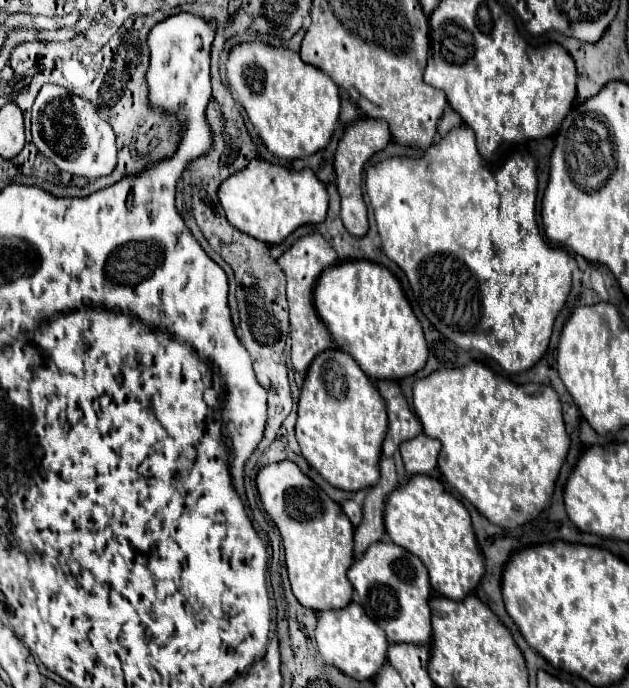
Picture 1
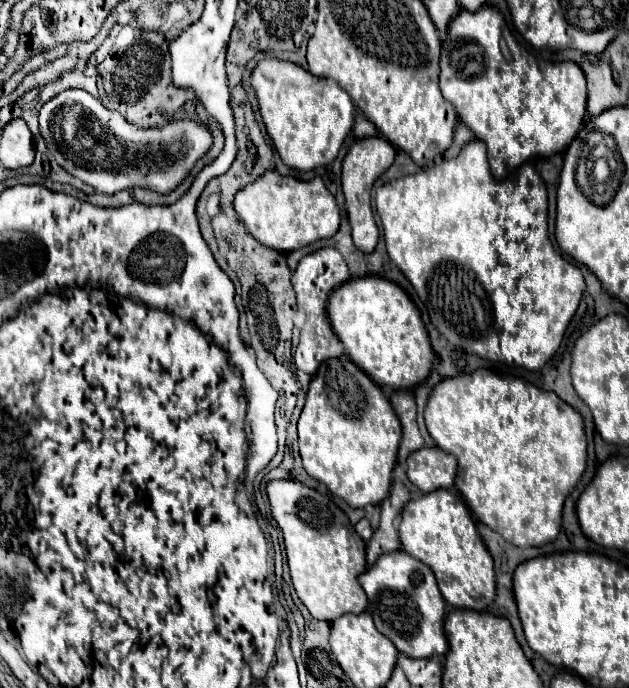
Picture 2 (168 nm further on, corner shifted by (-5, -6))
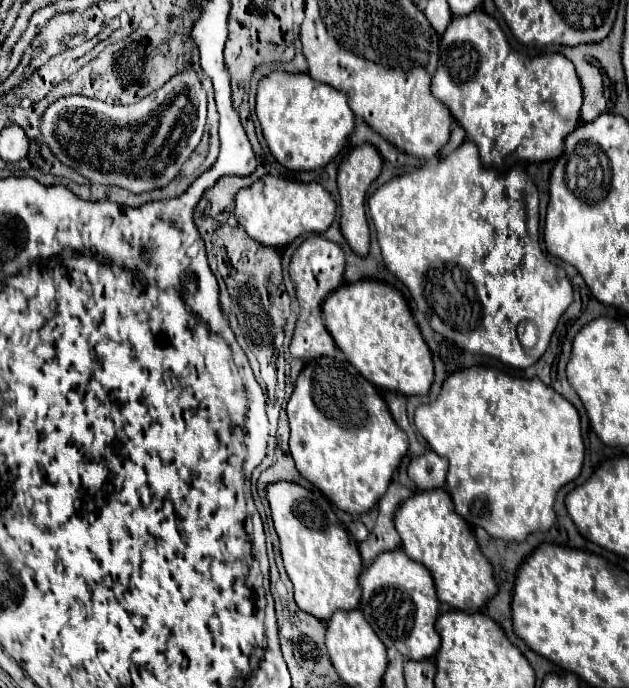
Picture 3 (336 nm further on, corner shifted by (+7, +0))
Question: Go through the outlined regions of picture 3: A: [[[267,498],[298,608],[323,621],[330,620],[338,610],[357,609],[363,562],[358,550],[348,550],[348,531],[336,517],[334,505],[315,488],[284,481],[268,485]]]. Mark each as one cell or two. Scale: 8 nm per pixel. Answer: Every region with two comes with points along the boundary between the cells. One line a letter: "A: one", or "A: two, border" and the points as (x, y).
A: one

